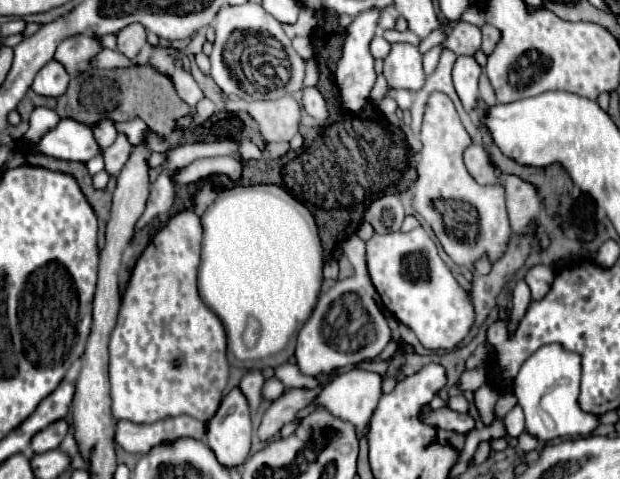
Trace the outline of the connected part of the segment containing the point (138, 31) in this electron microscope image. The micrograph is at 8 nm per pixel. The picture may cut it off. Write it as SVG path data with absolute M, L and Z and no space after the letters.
M133 23L133 25L125 27L117 35L117 49L127 59L135 59L145 45L147 45L147 35L145 35L145 29L139 23Z

